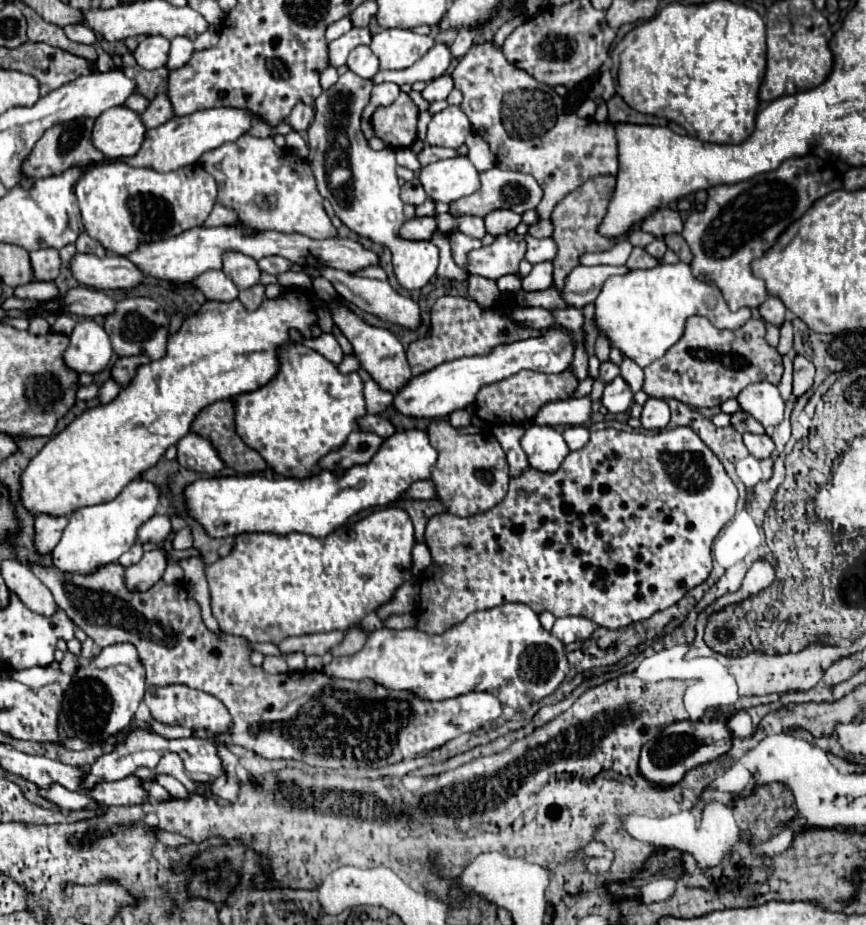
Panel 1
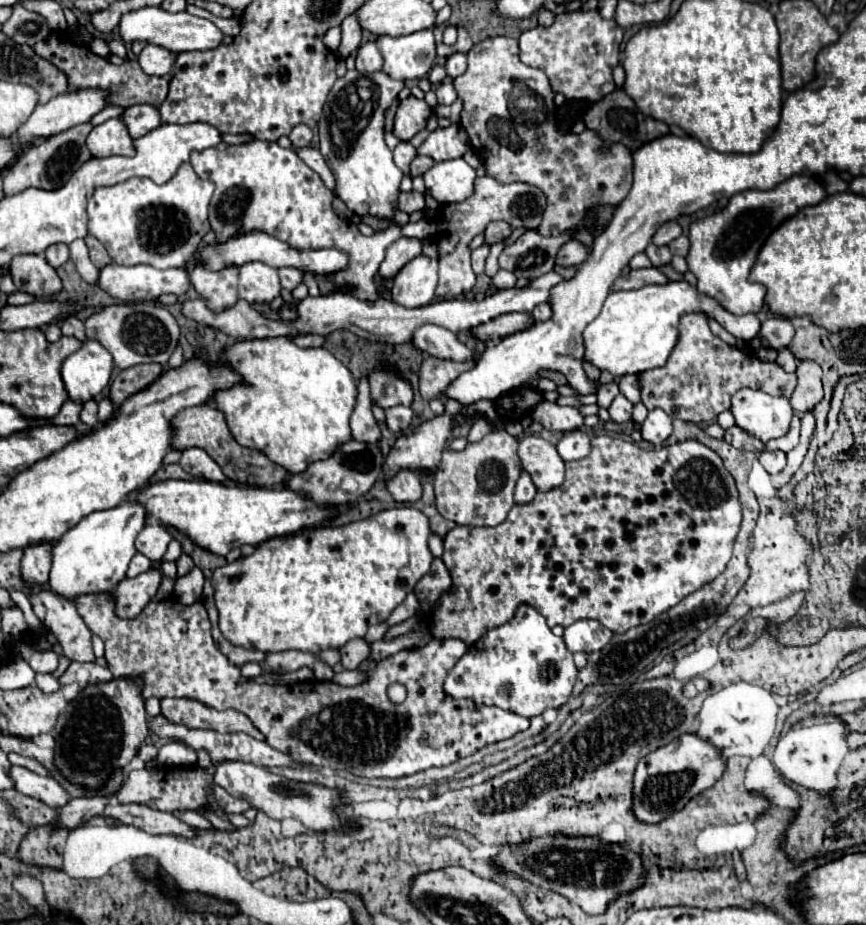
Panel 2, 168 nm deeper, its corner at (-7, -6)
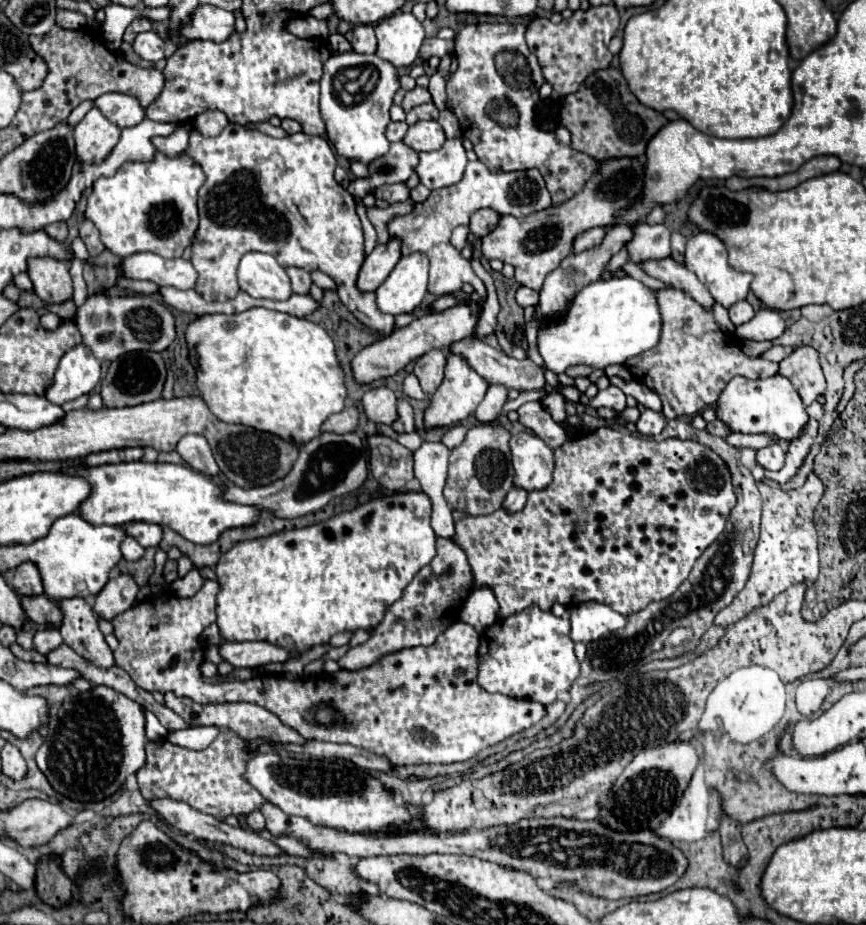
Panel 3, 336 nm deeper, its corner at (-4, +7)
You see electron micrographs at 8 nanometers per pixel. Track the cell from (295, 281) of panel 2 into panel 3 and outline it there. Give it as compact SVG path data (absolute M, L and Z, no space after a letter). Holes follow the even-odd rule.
M291 266L291 268L287 268L285 272L287 272L289 280L291 280L291 288L293 288L293 292L297 292L297 294L305 294L305 292L309 292L311 278L309 278L309 272L307 272L307 270Z

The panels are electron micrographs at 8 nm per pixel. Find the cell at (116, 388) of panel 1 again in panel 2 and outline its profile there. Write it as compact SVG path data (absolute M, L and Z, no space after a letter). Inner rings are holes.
M102 399L102 401L98 403L98 419L100 419L100 423L106 423L112 415L114 415L114 405L112 405L112 401L110 401L110 399Z

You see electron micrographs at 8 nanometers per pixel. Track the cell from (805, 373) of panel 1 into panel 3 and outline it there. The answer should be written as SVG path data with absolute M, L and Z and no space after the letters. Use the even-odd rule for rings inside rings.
M799 346L785 360L781 360L779 374L791 380L805 406L825 392L825 376L819 364L819 354L811 346Z

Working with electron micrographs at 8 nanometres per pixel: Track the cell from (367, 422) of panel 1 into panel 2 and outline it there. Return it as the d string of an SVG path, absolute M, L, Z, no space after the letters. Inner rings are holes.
M360 379L360 383L358 383L356 409L350 419L350 429L352 429L354 441L376 443L380 439L380 427L372 415L372 399L370 399L368 379Z

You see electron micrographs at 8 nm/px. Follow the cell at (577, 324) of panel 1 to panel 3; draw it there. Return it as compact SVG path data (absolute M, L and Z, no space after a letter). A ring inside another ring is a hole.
M521 286L521 288L517 290L515 298L517 298L517 302L519 302L523 308L527 308L527 306L535 306L535 304L539 302L539 292L537 292L537 290L531 290L531 288Z

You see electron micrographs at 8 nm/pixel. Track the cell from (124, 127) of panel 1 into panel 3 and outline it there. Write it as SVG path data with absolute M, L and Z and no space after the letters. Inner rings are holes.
M91 108L75 126L75 152L83 162L101 162L119 142L121 128L107 120L99 108Z

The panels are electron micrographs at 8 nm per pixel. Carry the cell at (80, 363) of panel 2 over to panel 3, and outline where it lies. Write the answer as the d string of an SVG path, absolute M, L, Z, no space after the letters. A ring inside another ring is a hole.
M77 344L61 358L53 384L45 392L45 396L61 406L67 400L75 400L81 394L93 392L99 378L101 362L91 354L85 344Z

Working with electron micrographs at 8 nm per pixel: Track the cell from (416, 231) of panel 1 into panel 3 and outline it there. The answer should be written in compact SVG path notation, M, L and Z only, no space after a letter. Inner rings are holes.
M389 238L389 242L377 244L359 270L359 278L357 278L359 290L377 290L379 284L391 274L399 258L401 258L399 238Z

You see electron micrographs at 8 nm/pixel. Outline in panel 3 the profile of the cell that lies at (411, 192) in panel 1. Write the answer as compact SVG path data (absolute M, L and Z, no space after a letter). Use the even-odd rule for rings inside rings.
M399 182L399 184L385 184L385 186L379 186L375 188L375 198L377 200L387 200L389 204L395 204L395 202L405 202L409 198L409 186L405 182Z

